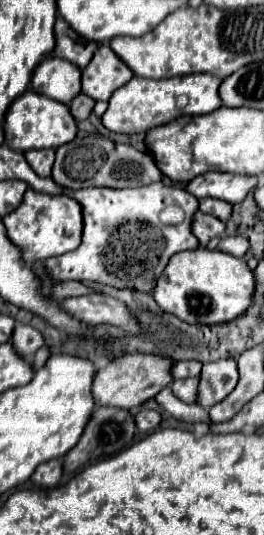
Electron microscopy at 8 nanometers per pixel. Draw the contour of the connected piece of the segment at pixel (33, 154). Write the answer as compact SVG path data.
M31 149L31 151L25 151L25 159L39 177L49 177L53 161L55 161L55 149Z

